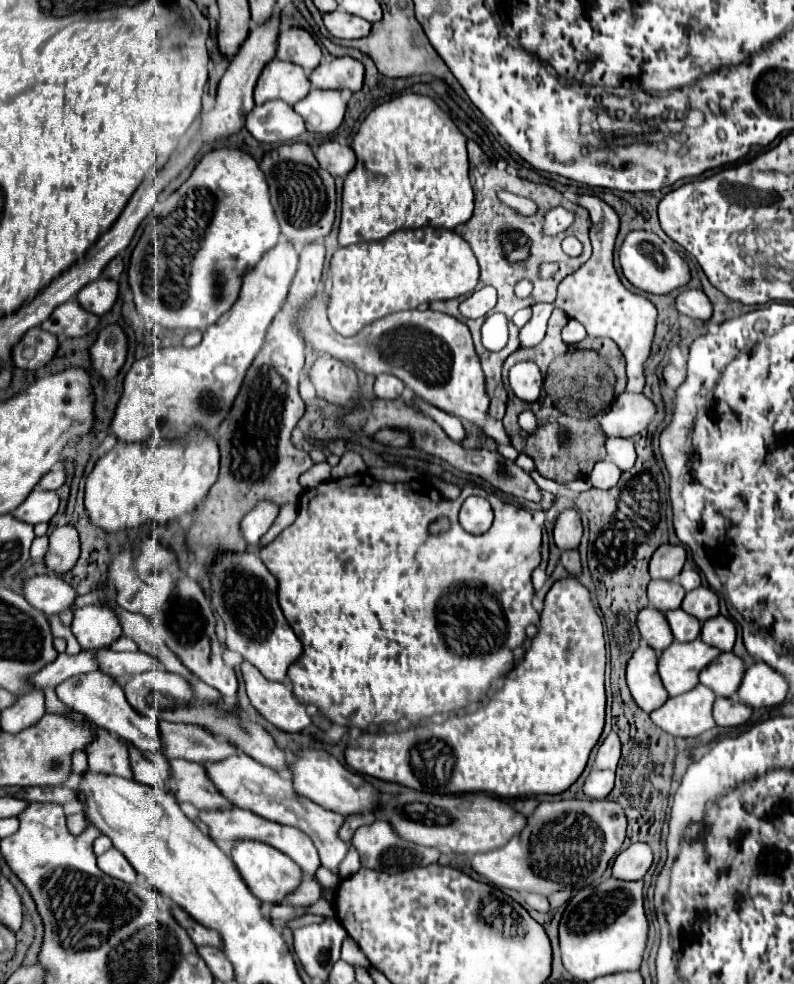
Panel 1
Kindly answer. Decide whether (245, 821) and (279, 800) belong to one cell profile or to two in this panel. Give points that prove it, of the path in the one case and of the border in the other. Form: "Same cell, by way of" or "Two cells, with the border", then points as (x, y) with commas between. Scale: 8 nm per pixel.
Two cells, with the border (233, 806), (248, 809), (248, 811), (260, 815), (260, 817), (281, 823), (282, 825), (295, 827), (306, 833), (316, 846), (321, 866)

